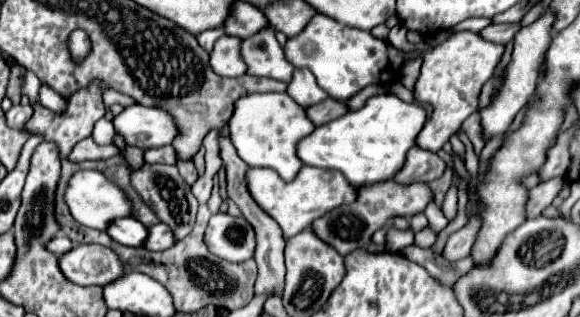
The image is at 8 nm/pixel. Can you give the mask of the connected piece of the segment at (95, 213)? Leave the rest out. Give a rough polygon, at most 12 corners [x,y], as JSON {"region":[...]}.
{"region":[[100,171],[66,189],[72,217],[98,231],[132,217],[132,199]]}

